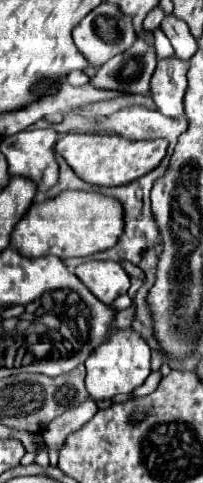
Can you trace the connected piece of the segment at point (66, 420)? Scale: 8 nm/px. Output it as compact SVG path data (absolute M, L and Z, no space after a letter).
M89 396L85 402L81 402L79 406L63 412L59 418L55 418L47 426L47 430L43 432L43 438L49 444L49 460L51 466L56 467L58 464L59 444L63 444L65 436L69 436L71 432L75 432L75 428L81 428L95 412L97 412L97 404Z

